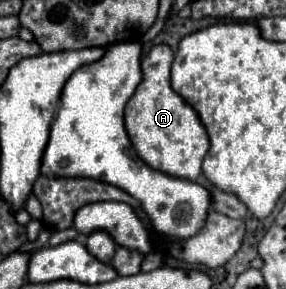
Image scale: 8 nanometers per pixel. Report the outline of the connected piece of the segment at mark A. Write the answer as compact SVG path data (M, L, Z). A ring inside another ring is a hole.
M155 45L141 61L143 81L135 95L125 105L125 129L137 155L157 171L173 177L197 181L201 175L203 157L209 151L207 131L195 109L173 91L169 71L173 65L173 51L169 45Z

